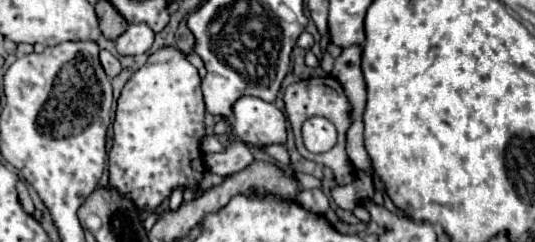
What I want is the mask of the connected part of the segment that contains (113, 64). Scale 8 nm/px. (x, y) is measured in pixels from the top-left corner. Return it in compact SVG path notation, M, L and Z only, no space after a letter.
M101 49L101 51L99 51L99 61L101 61L101 65L103 65L103 69L105 69L105 73L107 73L109 77L119 75L119 71L121 71L121 63L119 63L119 59L113 57L109 51Z

